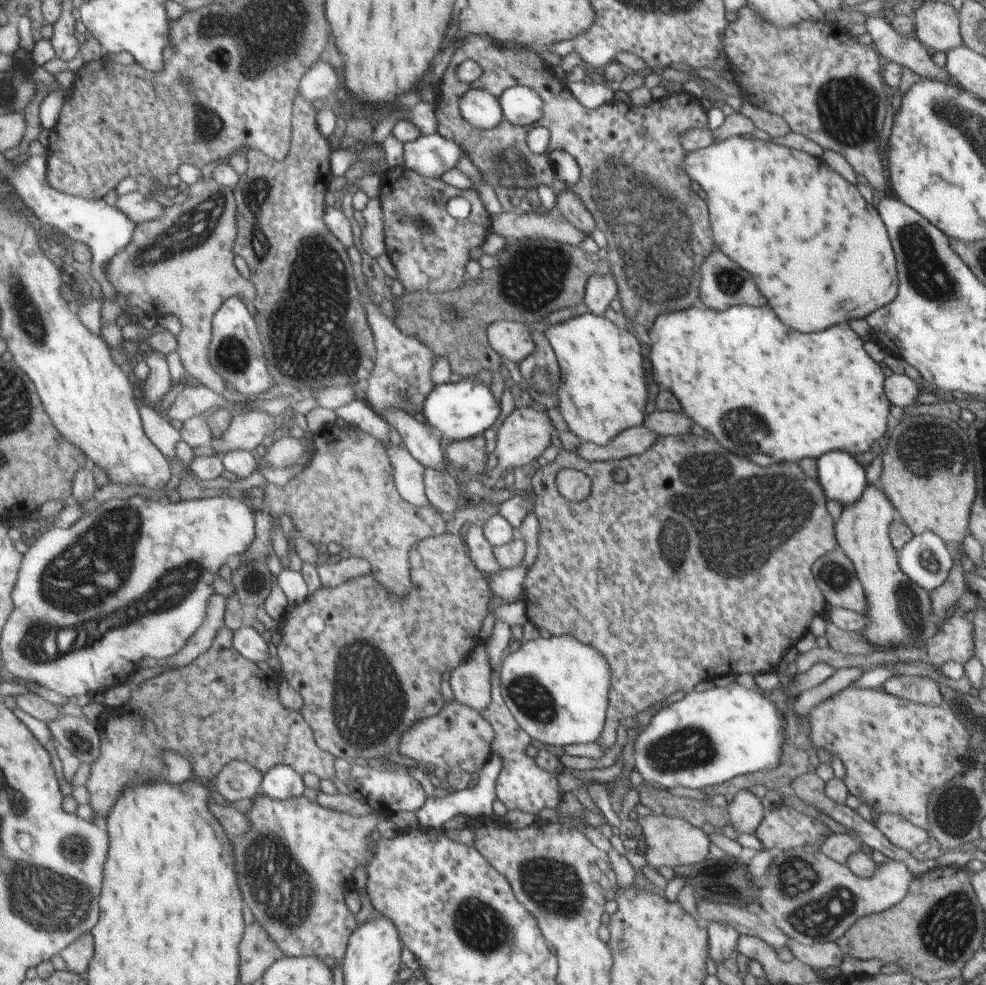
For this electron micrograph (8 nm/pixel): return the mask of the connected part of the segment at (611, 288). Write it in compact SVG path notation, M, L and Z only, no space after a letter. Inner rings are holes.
M611 270L603 275L592 275L585 291L583 310L592 313L593 316L603 317L603 312L605 312L609 302L618 293L618 288L614 282L615 278L613 278Z

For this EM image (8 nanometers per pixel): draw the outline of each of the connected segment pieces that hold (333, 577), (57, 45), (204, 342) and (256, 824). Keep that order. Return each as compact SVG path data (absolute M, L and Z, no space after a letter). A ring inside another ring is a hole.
M343 555L336 563L320 561L317 572L323 586L336 587L345 585L351 579L369 574L370 568L365 558Z
M65 1L66 6L57 23L51 28L51 44L55 52L55 57L69 62L73 60L82 48L82 38L77 34L76 23L74 19L66 13L70 5Z
M207 175L189 187L184 200L177 200L166 208L160 219L145 221L137 226L131 242L116 252L109 262L109 282L107 291L114 294L126 307L137 306L149 317L172 314L180 323L180 332L175 336L176 353L184 371L206 385L217 394L224 394L226 384L209 360L212 322L215 313L233 297L243 296L253 302L257 298L257 288L246 280L235 268L235 242L239 238L237 224L238 204L234 189L218 184Z
M259 792L252 800L252 805L244 814L251 823L251 829L243 833L235 844L237 874L247 904L255 914L254 920L276 941L285 957L315 957L332 969L339 963L343 964L351 932L357 926L345 894L353 870L359 866L366 868L374 855L369 850L367 838L374 837L378 821L382 818L381 812L374 810L367 816L351 816L339 810L325 808L304 795L274 799Z

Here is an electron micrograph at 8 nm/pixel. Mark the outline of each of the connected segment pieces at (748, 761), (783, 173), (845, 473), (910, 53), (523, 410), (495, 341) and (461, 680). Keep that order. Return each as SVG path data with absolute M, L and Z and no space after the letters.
M737 683L702 692L690 691L681 700L661 707L651 715L631 744L631 762L642 780L659 791L660 788L675 786L701 789L725 782L733 776L774 770L784 752L784 725L784 717L760 692L744 689Z
M732 136L722 141L716 140L713 144L705 148L689 151L688 156L684 159L684 171L697 180L699 190L708 196L709 220L712 221L713 240L716 241L717 250L724 253L729 260L737 262L741 270L749 272L753 276L753 284L761 288L761 296L765 296L769 308L781 316L781 322L789 326L791 330L797 332L821 332L833 324L841 324L847 320L857 320L865 318L873 310L889 304L895 298L897 292L897 276L895 276L895 258L893 250L889 244L889 238L885 234L883 222L879 220L877 212L861 198L855 186L845 182L837 172L833 172L828 164L823 160L815 158L804 151L795 150L783 145L777 145L770 140L759 140L757 138L747 138L747 136Z
M829 451L816 460L816 481L824 492L825 500L839 502L842 508L855 505L865 492L866 472L845 451Z
M880 14L866 16L865 28L879 56L889 63L905 66L918 74L920 78L942 80L963 89L946 74L944 68L933 65L930 60L931 53L918 41L915 36L897 34L890 24L886 24Z
M516 407L508 414L499 425L496 433L495 449L493 451L501 468L519 468L529 464L541 456L541 453L551 444L551 432L554 427L543 411L533 410L527 407Z
M497 321L485 329L485 341L502 359L518 364L533 352L533 332L526 324Z
M485 644L477 645L475 651L463 664L450 672L448 683L453 701L482 712L490 701L490 668L484 651Z

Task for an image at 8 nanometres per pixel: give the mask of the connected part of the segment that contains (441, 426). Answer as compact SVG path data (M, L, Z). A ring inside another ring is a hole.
M459 379L456 383L435 385L422 400L421 414L437 438L445 442L464 441L481 435L489 428L497 416L499 405L493 400L489 387L475 380Z

